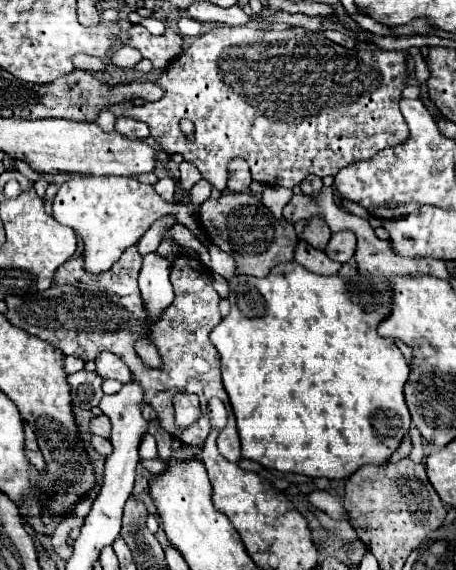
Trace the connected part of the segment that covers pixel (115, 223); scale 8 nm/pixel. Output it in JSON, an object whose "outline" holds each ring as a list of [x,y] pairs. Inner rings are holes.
{"outline":[[[71,175],[67,183],[61,185],[55,201],[53,201],[53,217],[79,231],[83,241],[83,267],[89,273],[103,273],[113,267],[113,263],[123,255],[123,251],[145,235],[145,231],[163,215],[173,215],[177,223],[189,227],[197,233],[201,243],[207,241],[201,223],[199,223],[199,207],[209,199],[211,185],[207,181],[199,181],[193,187],[193,199],[189,203],[167,203],[161,195],[155,193],[151,185],[143,185],[133,177],[89,177],[89,175]]]}

